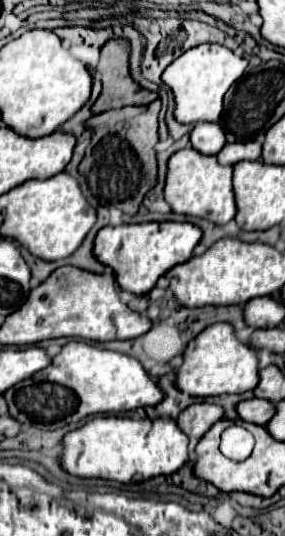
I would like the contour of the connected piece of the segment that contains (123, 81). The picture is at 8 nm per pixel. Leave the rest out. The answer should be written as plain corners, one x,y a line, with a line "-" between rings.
113,39
103,45
97,71
101,73
103,79
103,91
91,107
91,113
95,115
111,109
111,105
107,105
107,91
109,91
109,101
119,103
119,107
149,105
151,101
157,99
157,93
139,91
141,87
131,79
129,43
125,39

